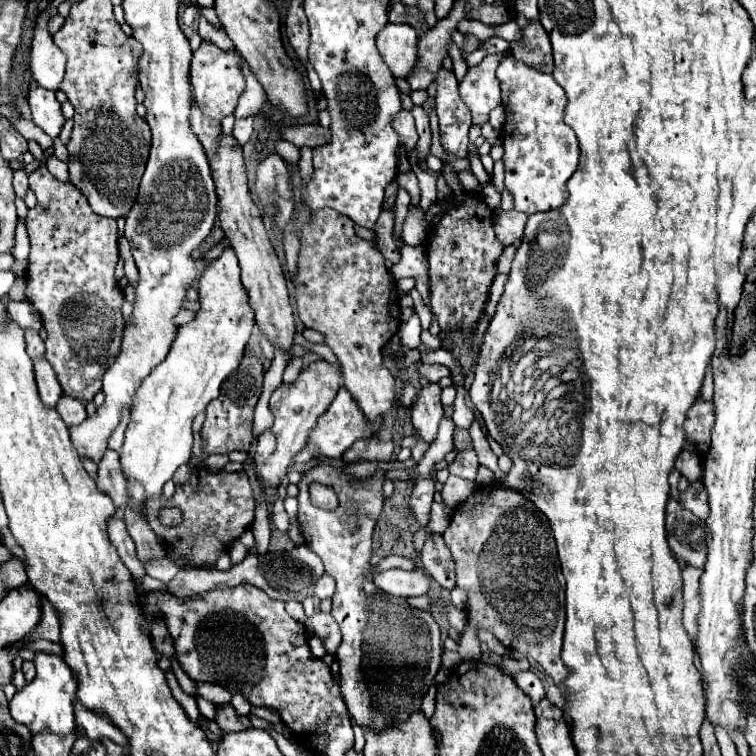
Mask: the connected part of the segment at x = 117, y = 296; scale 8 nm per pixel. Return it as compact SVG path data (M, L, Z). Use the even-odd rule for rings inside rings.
M38 167L30 173L30 189L36 193L38 205L30 209L26 217L26 229L30 237L26 297L40 313L48 331L46 359L54 367L64 393L88 403L102 389L102 377L116 361L122 343L124 293L114 277L118 261L118 227L114 219L96 215L90 209L86 197L74 185L58 181L46 167Z

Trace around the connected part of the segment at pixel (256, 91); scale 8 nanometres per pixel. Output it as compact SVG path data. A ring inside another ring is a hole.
M244 67L244 77L246 77L246 89L233 113L235 118L256 117L264 111L264 105L266 105L266 93L262 85L256 79L252 79L252 73L248 67Z

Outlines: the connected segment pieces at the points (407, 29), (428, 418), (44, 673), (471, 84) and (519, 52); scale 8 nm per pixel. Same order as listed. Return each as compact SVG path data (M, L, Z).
M388 23L376 35L376 47L394 77L406 77L416 65L416 31L406 23Z
M430 383L418 391L416 401L412 403L412 423L420 431L420 437L426 443L432 443L438 431L438 423L444 415L444 407L440 403L440 385Z
M36 653L34 655L36 665L36 677L34 681L26 683L24 689L16 691L16 695L10 701L10 713L12 719L28 725L32 733L40 729L48 729L52 733L68 735L74 729L74 701L76 701L76 677L72 675L72 669L66 665L66 661L60 655L48 655L48 653Z
M508 51L502 55L486 55L482 63L468 69L460 83L460 97L472 113L472 123L478 127L482 127L488 121L488 113L502 103L496 67L506 55Z
M538 19L528 21L528 25L522 29L522 39L512 41L512 57L524 63L534 63L530 67L546 67L546 73L552 71L552 47L548 41L548 33L542 27Z

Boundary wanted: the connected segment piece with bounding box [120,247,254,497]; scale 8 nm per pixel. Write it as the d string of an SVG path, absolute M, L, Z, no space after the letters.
M232 247L212 259L198 281L200 309L190 323L176 329L166 359L140 383L132 399L132 417L120 449L120 463L126 477L134 477L146 489L146 497L162 495L162 485L192 455L192 421L206 405L220 395L222 381L238 367L244 345L254 327L254 311L248 305L240 281L240 267Z

